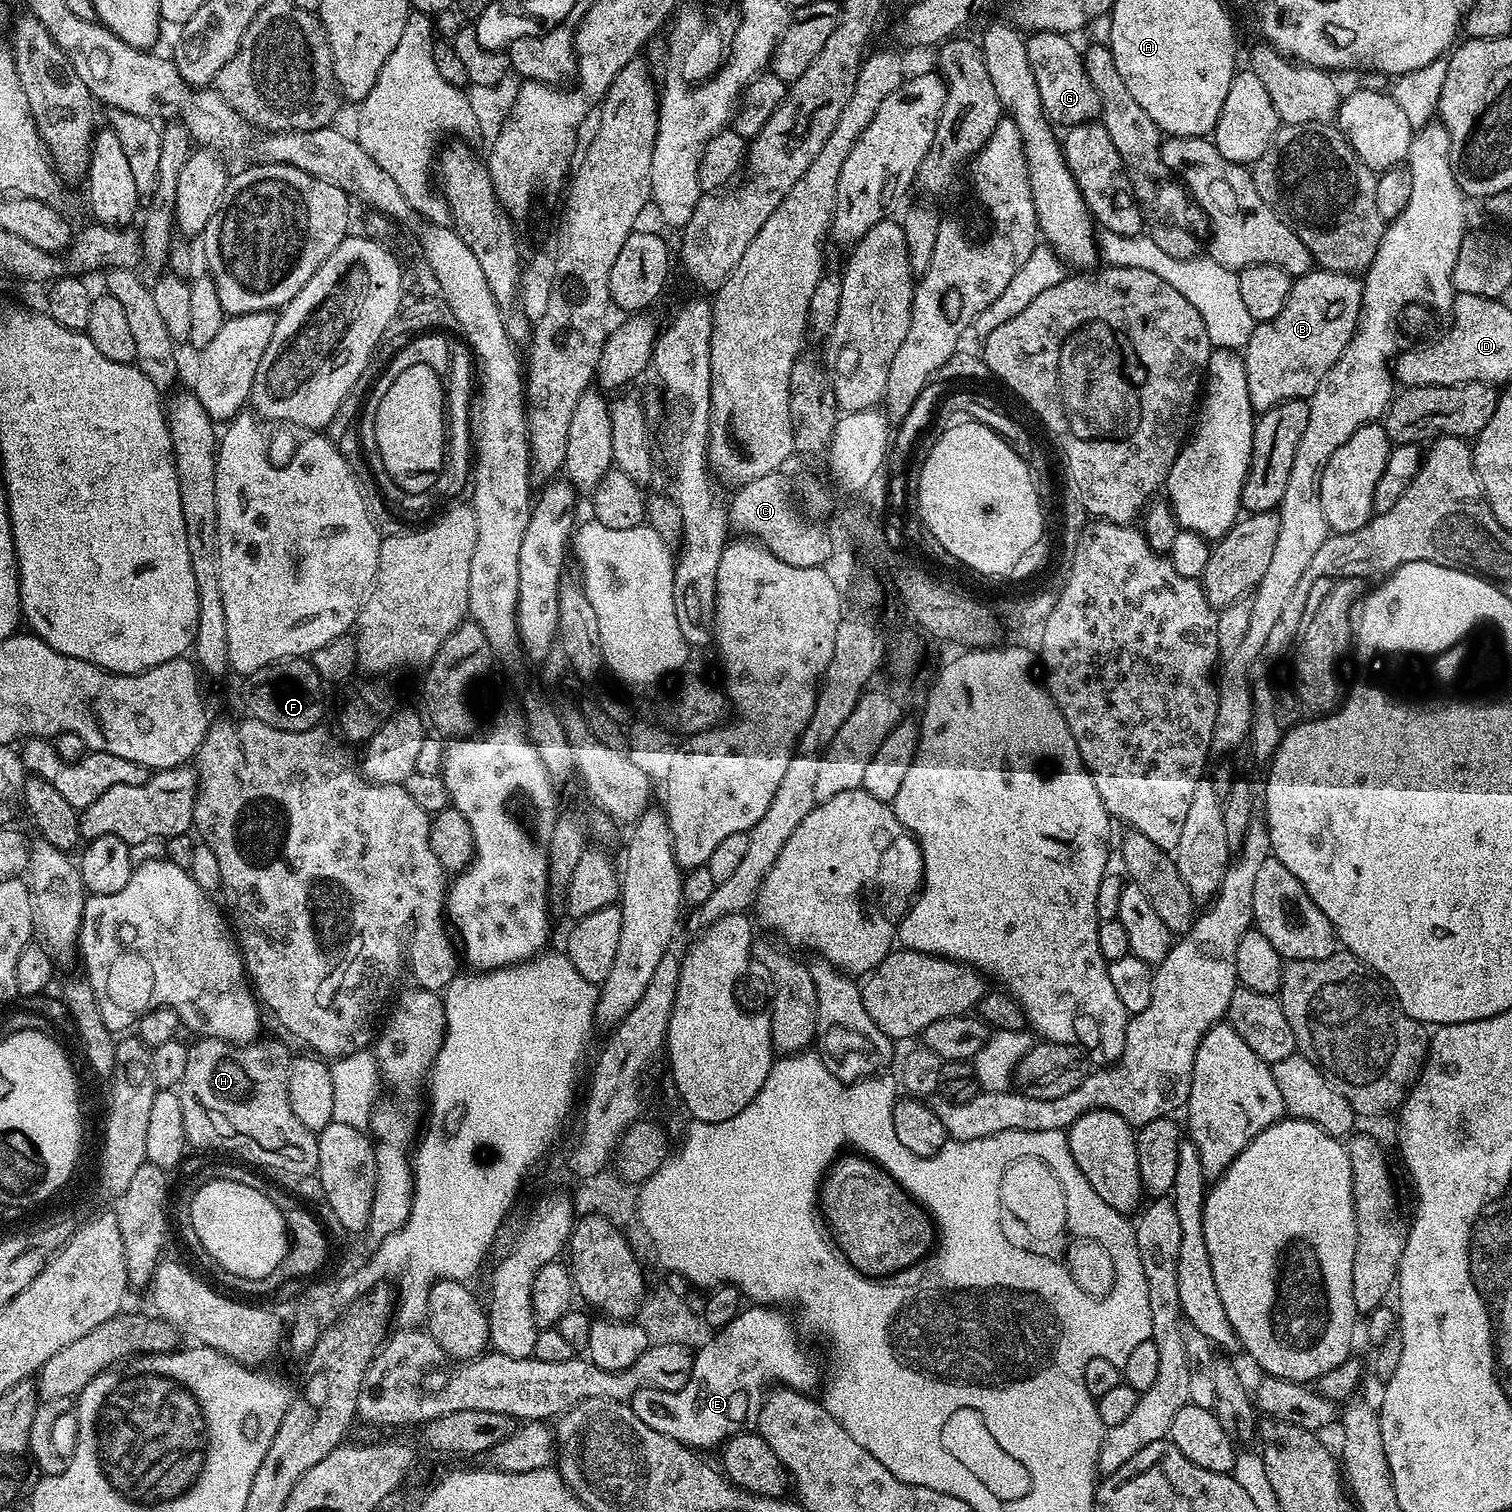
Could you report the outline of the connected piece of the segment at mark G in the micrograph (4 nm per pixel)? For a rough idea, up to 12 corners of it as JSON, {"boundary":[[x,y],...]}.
{"boundary":[[1033,32],[1026,58],[1056,126],[1100,116],[1081,49]]}

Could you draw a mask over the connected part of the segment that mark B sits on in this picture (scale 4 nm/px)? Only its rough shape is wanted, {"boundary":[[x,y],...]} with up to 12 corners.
{"boundary":[[1309,270],[1242,350],[1253,413],[1312,397],[1363,289]]}

